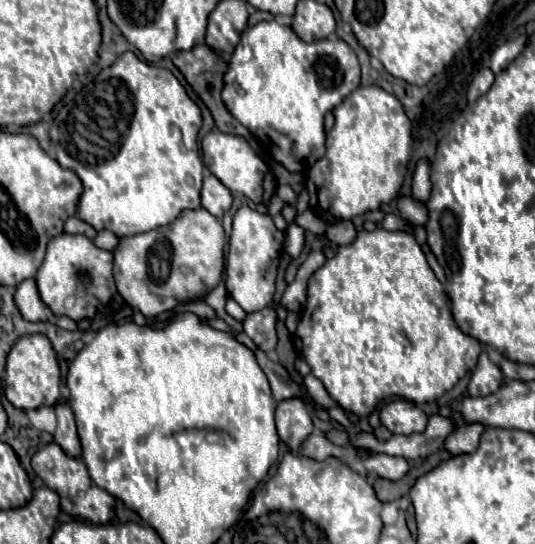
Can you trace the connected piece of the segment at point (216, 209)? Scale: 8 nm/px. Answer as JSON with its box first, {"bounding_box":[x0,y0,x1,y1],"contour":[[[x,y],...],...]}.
{"bounding_box":[202,174,232,220],"contour":[[[212,174],[204,178],[202,206],[218,220],[222,220],[232,206],[232,192],[228,192],[228,188],[224,188],[224,184],[220,184],[220,180],[216,180]]]}

